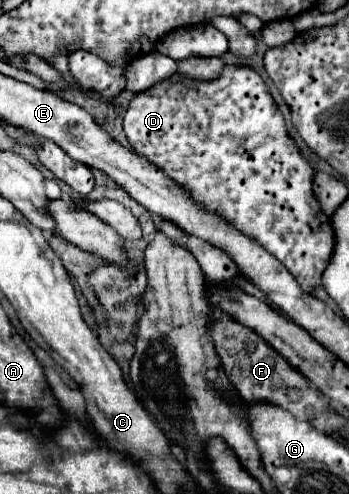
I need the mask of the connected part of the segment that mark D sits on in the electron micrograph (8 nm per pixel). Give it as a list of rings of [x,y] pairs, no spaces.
[[[227,67],[223,69],[221,77],[219,79],[213,79],[213,81],[195,81],[195,79],[189,79],[185,75],[171,75],[169,79],[165,79],[163,83],[157,83],[155,87],[149,87],[147,91],[141,91],[139,95],[133,97],[133,101],[129,103],[129,109],[125,113],[125,119],[123,119],[123,129],[125,129],[125,135],[129,139],[129,143],[133,145],[133,149],[141,155],[145,155],[151,163],[155,163],[157,167],[161,167],[173,181],[177,181],[179,185],[183,185],[201,205],[205,205],[207,211],[219,215],[227,223],[231,223],[236,229],[241,229],[243,233],[249,233],[251,239],[259,241],[265,249],[269,249],[269,253],[273,253],[289,271],[291,275],[297,279],[297,283],[301,285],[303,291],[311,293],[313,287],[321,285],[321,273],[325,271],[327,263],[329,263],[329,257],[331,257],[331,251],[333,251],[333,229],[331,229],[331,221],[329,217],[321,211],[315,195],[313,195],[313,169],[311,165],[303,159],[299,147],[295,145],[295,141],[287,135],[287,129],[285,129],[285,121],[283,121],[283,115],[279,113],[269,89],[265,87],[263,79],[249,67]]]

